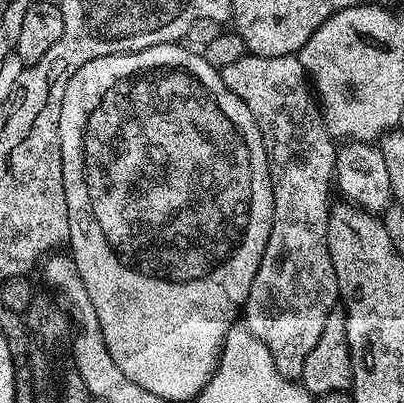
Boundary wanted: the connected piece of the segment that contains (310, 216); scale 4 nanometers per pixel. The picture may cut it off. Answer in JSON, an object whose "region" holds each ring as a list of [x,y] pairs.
{"region":[[[247,52],[220,73],[224,84],[242,101],[248,112],[252,112],[260,128],[274,188],[274,219],[256,280],[252,280],[252,288],[248,292],[244,325],[254,333],[256,340],[264,344],[264,348],[268,348],[276,364],[276,372],[285,378],[298,380],[304,372],[304,360],[308,360],[308,352],[316,348],[324,332],[324,320],[340,302],[326,235],[326,221],[332,205],[330,186],[332,190],[336,142],[326,128],[319,100],[298,56],[256,56]]]}

